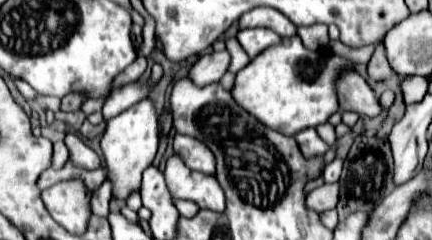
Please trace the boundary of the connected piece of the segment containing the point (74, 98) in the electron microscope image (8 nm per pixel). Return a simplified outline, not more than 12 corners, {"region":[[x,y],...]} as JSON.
{"region":[[69,93],[61,101],[63,111],[79,111],[85,93]]}

